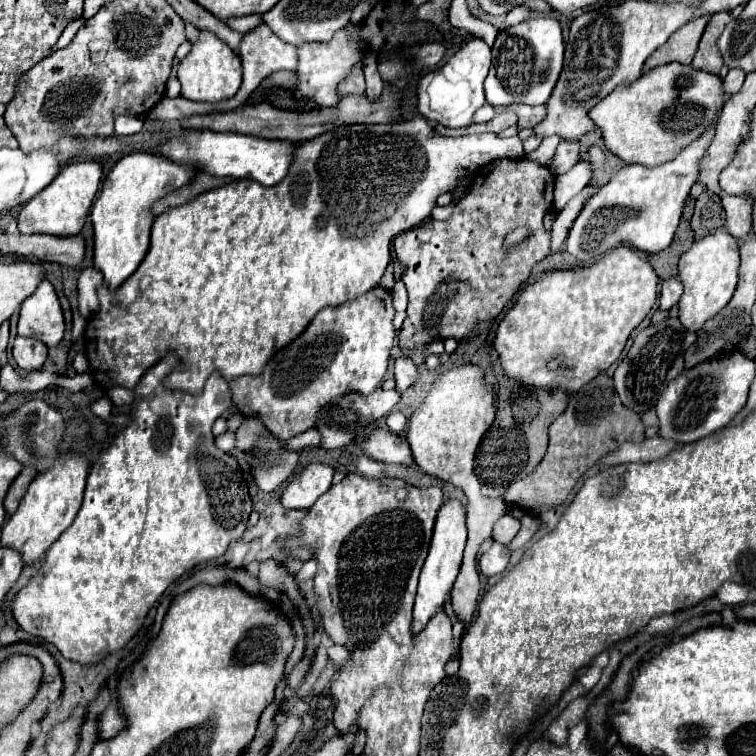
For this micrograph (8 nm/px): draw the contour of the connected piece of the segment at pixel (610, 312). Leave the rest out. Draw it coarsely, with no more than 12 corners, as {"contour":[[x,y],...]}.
{"contour":[[620,246],[524,284],[498,322],[504,374],[578,392],[656,302]]}

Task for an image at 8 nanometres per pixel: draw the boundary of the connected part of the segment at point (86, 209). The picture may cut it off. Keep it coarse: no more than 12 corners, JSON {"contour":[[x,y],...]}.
{"contour":[[68,164],[18,216],[22,234],[80,234],[102,164]]}

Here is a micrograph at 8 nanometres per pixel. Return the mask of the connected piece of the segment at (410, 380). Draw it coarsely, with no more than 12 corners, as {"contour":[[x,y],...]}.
{"contour":[[396,358],[396,390],[406,392],[418,378],[418,366]]}

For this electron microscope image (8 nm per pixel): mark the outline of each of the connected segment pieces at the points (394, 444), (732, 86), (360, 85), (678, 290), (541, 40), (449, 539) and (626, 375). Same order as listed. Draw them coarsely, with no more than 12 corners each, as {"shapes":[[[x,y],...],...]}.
{"shapes":[[[372,432],[362,450],[388,464],[416,468],[408,442]],[[732,68],[726,76],[726,92],[740,90],[746,72]],[[352,74],[340,94],[366,94],[364,76]],[[678,278],[664,280],[660,310],[670,310],[682,296]],[[532,16],[500,30],[488,104],[546,104],[562,28]],[[442,504],[422,566],[412,634],[444,608],[462,564],[466,514]],[[672,318],[640,330],[614,372],[622,404],[654,408],[696,334]]]}

